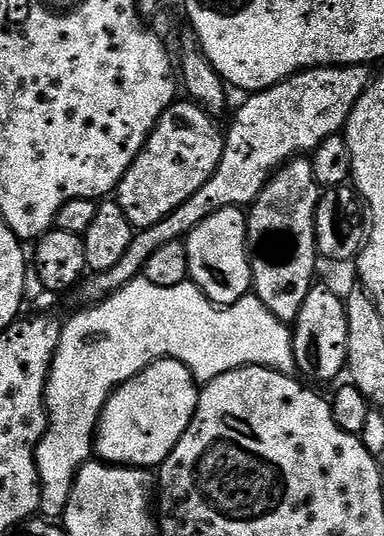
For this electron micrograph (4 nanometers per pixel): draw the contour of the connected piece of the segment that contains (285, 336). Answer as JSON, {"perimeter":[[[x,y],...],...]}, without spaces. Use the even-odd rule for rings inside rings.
{"perimeter":[[[141,275],[106,300],[84,307],[77,317],[63,322],[58,351],[52,360],[52,370],[48,373],[48,386],[44,392],[48,407],[48,430],[36,444],[36,466],[40,471],[40,511],[45,518],[58,519],[63,516],[77,471],[84,462],[93,460],[96,430],[108,396],[148,365],[163,361],[166,357],[183,363],[200,383],[226,375],[226,371],[245,369],[248,365],[265,365],[267,369],[289,375],[297,372],[292,329],[278,320],[254,295],[221,307],[212,304],[191,280],[183,281],[178,287],[154,287],[154,283]]]}

